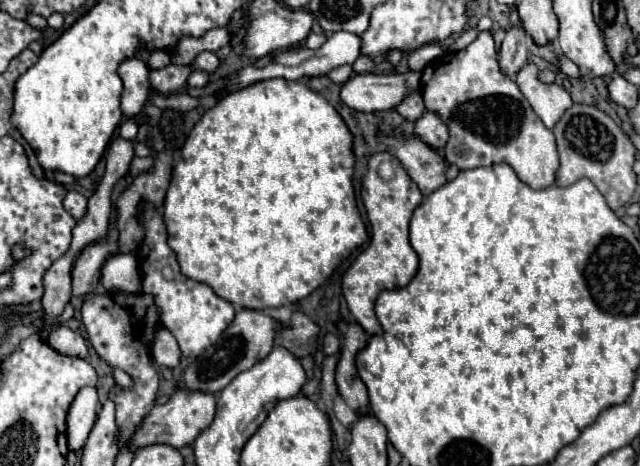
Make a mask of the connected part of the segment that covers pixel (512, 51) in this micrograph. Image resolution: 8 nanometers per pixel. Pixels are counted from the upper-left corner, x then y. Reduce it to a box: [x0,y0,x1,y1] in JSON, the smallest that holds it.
[499,25,527,79]

